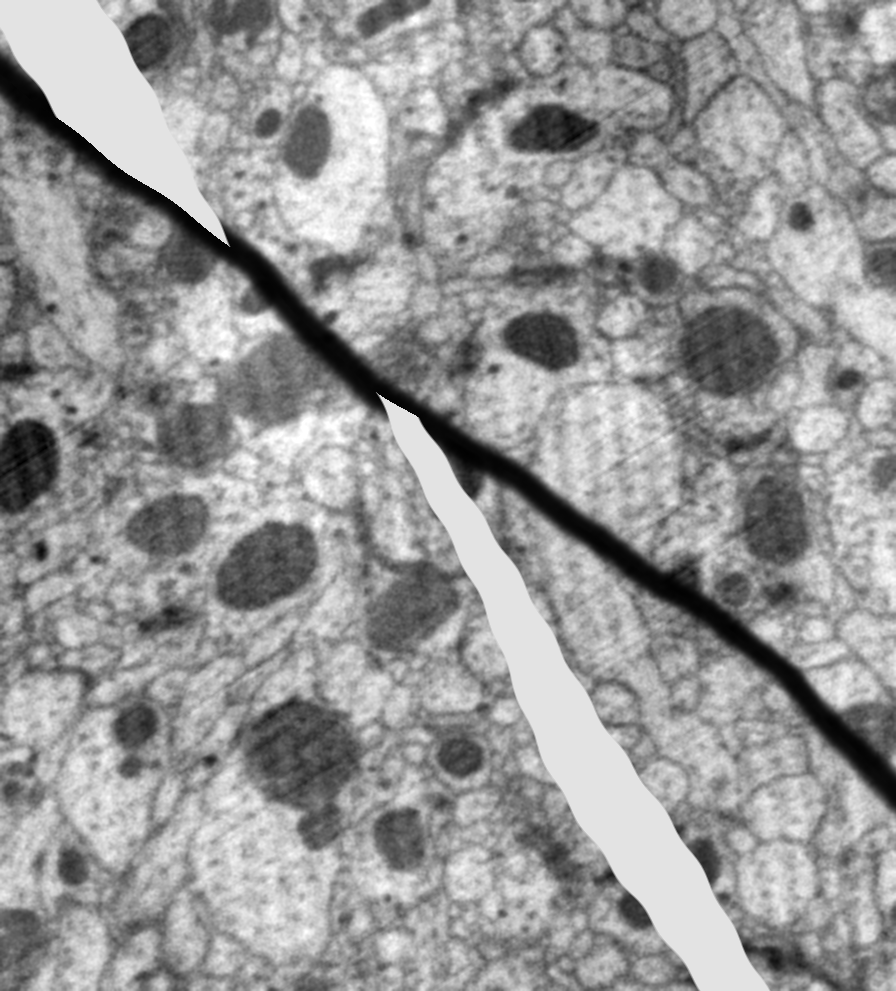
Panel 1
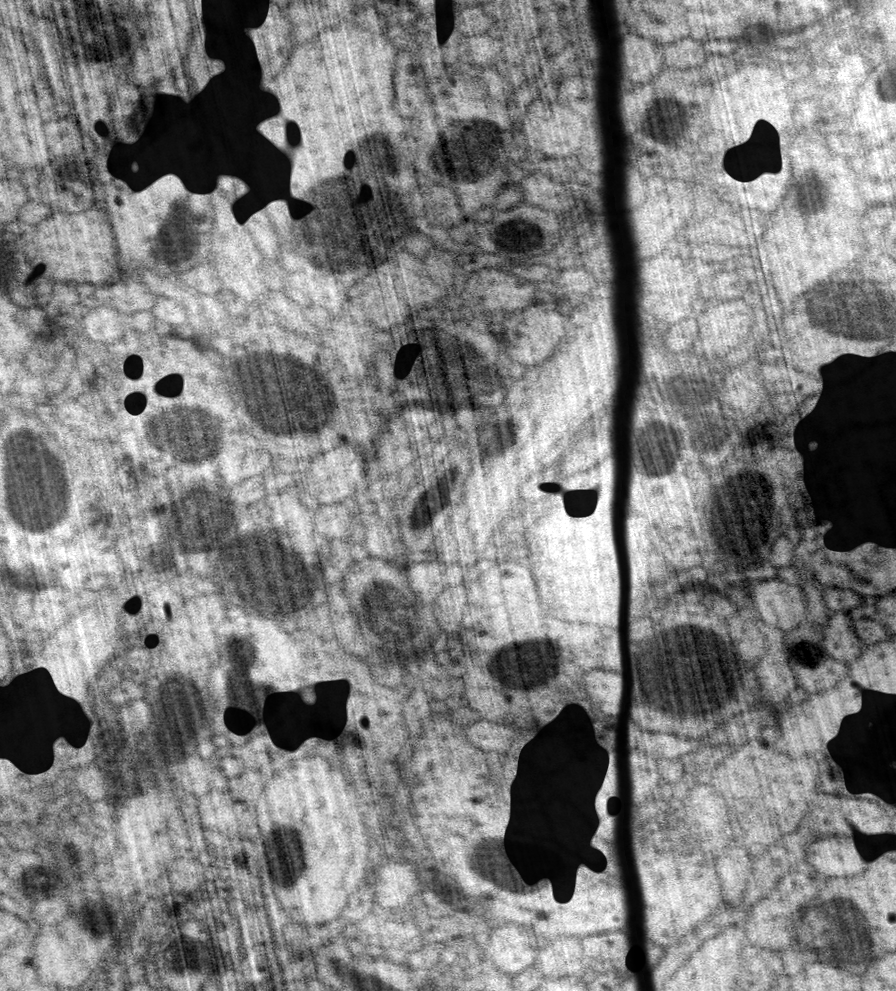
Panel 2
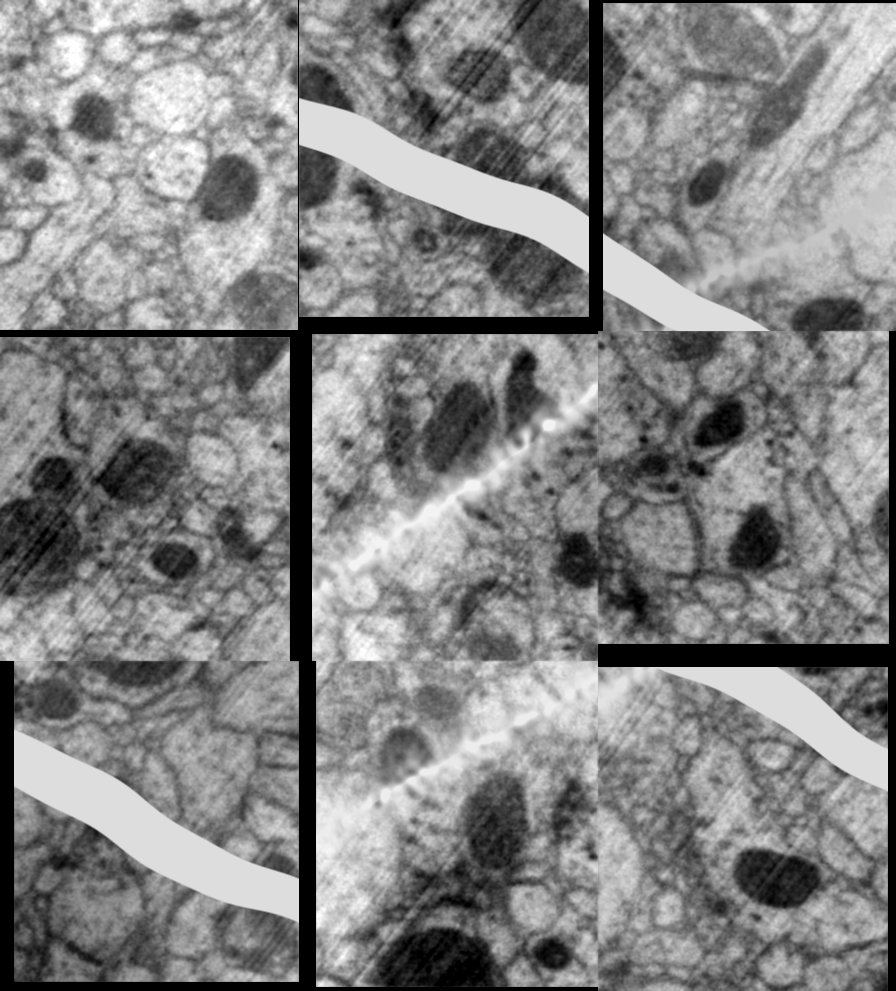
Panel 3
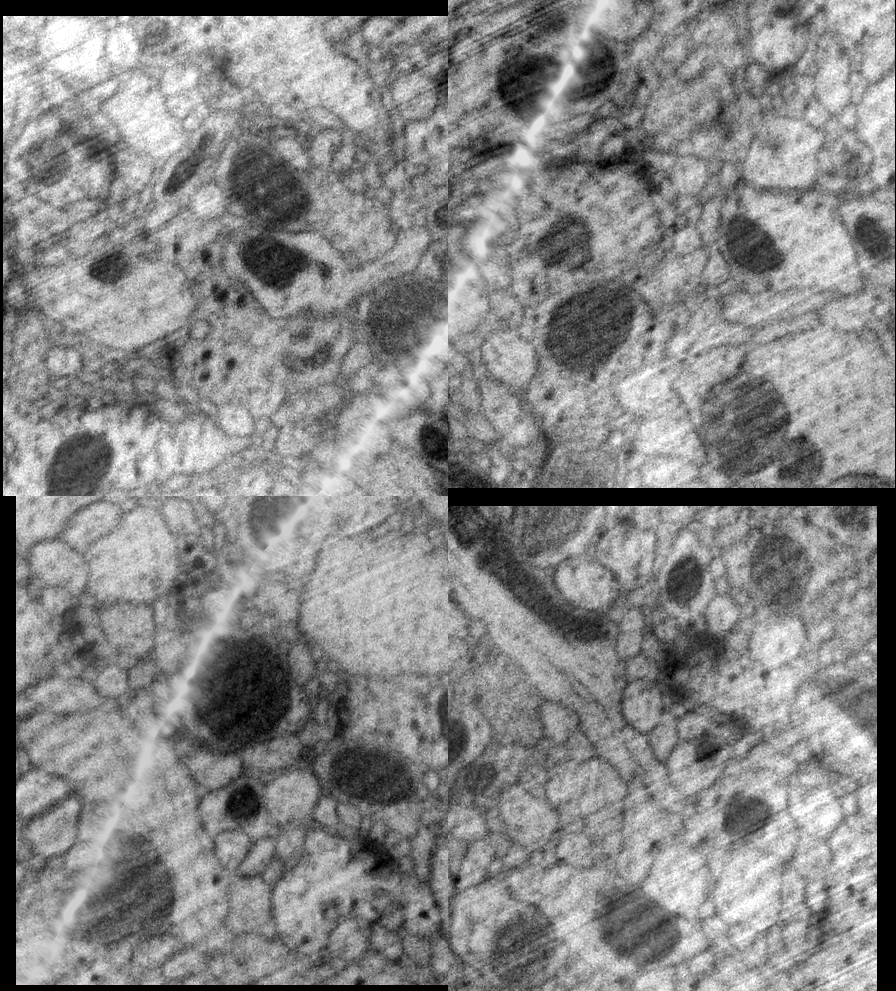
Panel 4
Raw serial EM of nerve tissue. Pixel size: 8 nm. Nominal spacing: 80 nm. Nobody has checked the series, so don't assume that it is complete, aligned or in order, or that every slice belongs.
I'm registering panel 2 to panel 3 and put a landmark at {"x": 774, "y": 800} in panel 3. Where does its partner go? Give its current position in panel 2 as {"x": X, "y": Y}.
{"x": 501, "y": 783}

